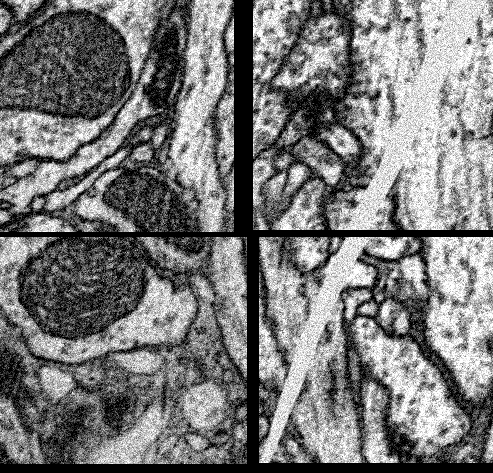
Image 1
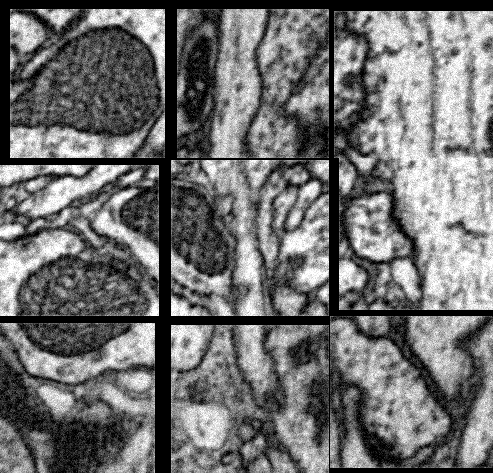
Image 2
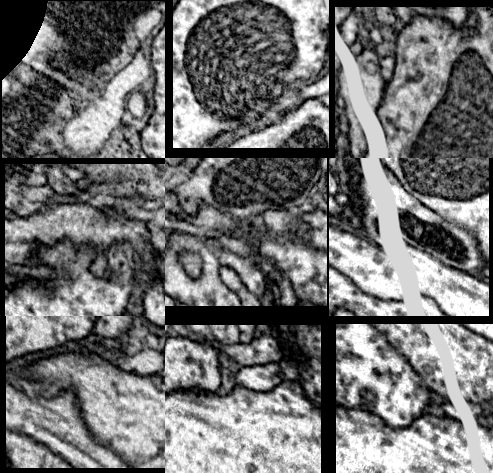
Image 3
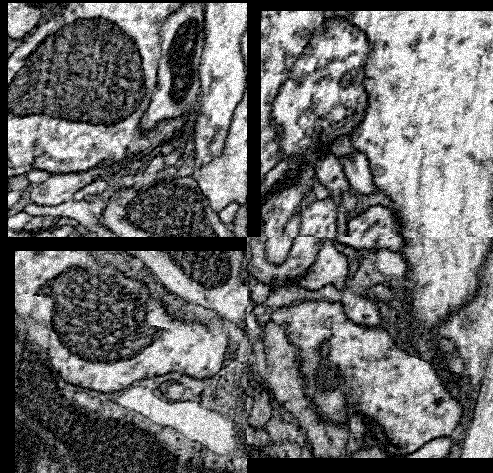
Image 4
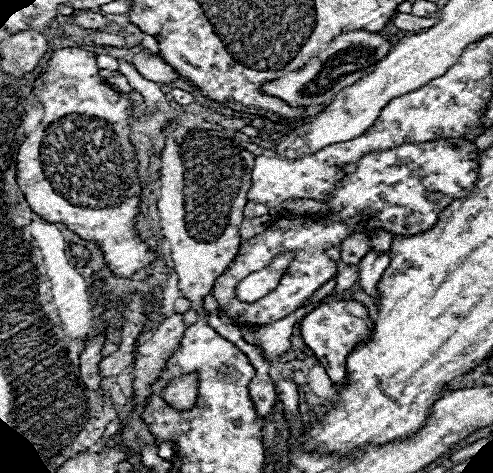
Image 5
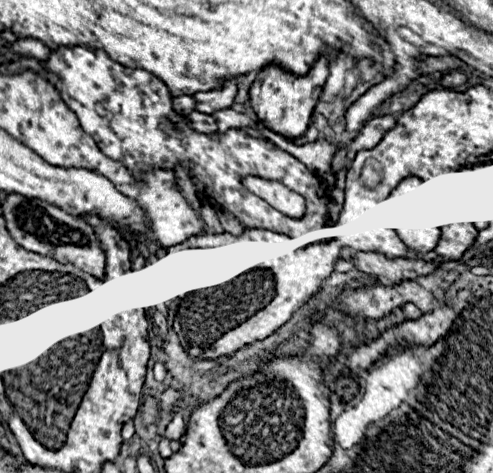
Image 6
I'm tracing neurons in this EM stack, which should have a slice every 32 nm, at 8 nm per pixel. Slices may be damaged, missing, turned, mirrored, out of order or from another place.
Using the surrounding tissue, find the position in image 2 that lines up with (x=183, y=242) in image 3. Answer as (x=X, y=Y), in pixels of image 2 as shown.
(x=279, y=281)

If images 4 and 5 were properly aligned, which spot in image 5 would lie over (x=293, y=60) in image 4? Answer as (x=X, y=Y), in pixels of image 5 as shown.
(x=411, y=142)

